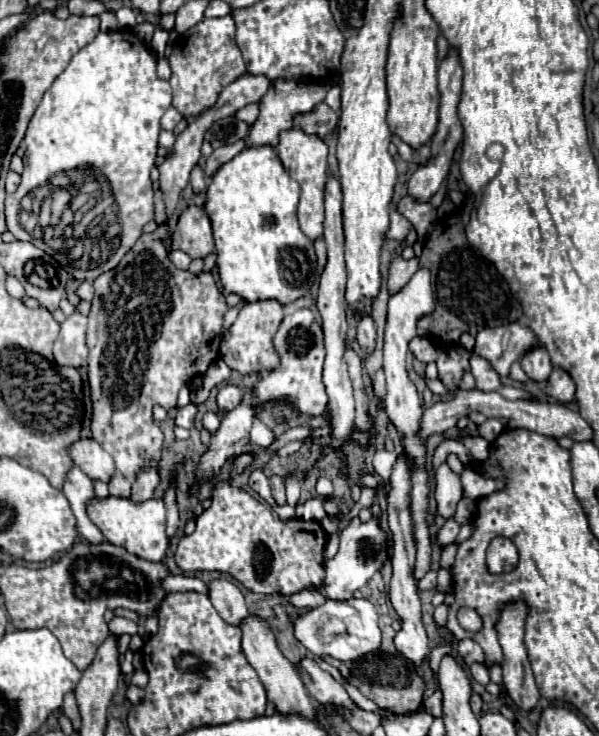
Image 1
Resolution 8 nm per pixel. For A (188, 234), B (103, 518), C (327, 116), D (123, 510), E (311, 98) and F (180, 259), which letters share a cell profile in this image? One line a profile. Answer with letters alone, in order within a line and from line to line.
A
B D
C
E
F

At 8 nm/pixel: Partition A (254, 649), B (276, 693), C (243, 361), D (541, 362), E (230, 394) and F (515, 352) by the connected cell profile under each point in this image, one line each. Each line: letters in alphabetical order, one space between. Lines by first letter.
A B
C
D
E
F

